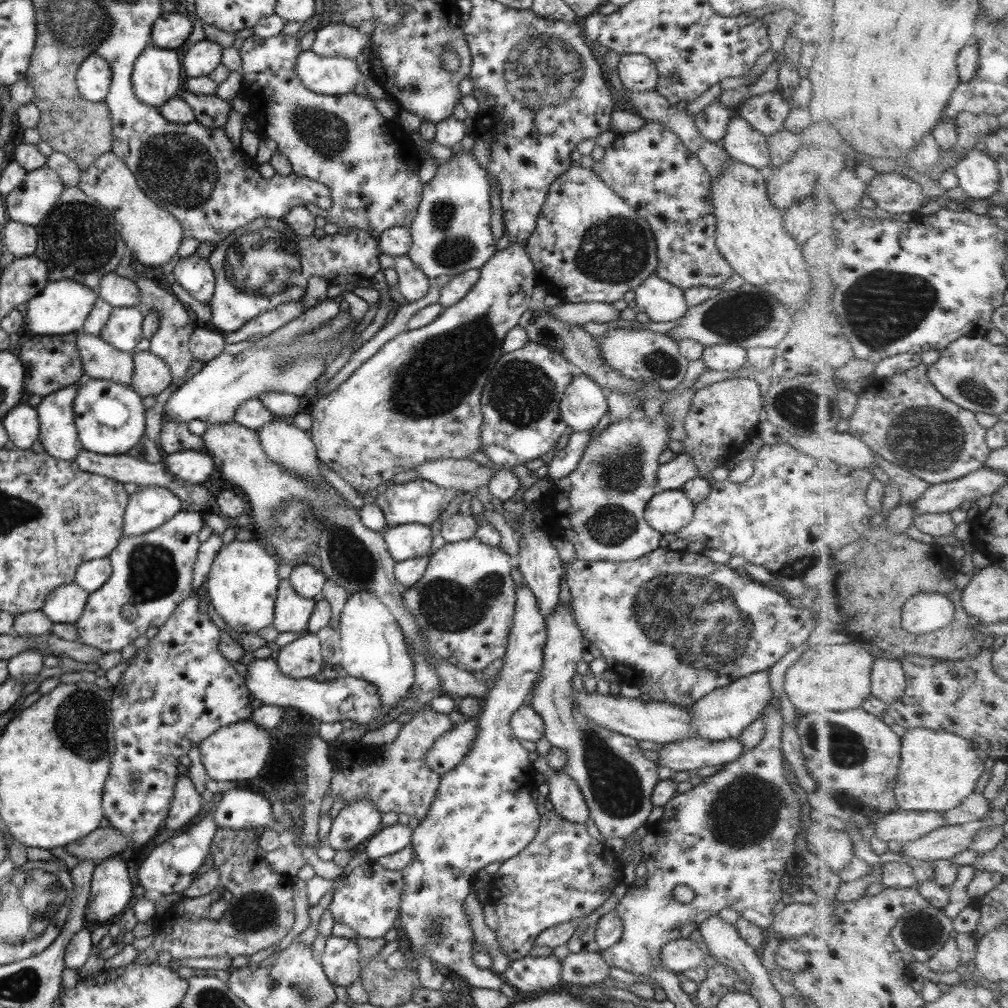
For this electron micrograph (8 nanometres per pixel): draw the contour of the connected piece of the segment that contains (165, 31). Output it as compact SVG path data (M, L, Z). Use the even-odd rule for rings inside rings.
M160 13L150 28L150 43L179 51L191 32L192 23L180 13Z

